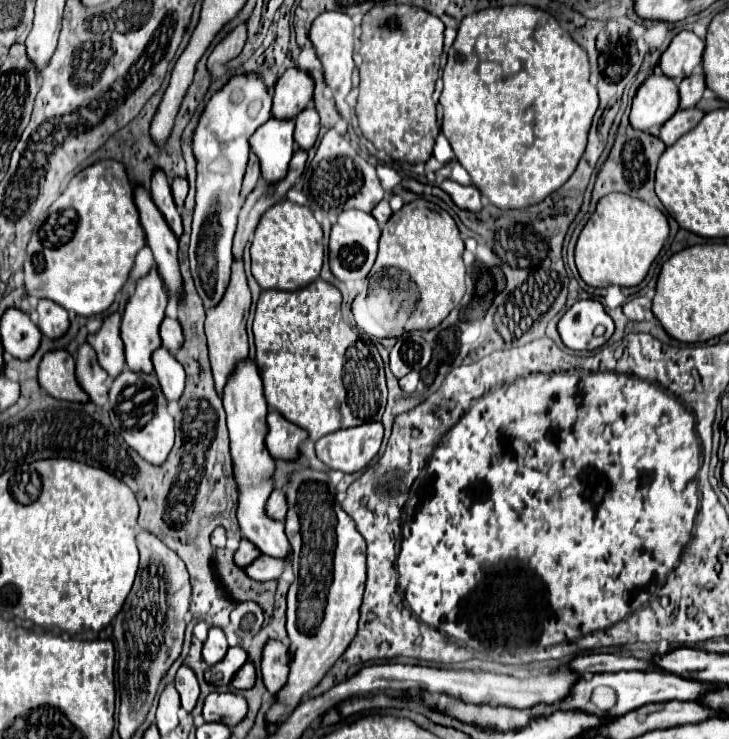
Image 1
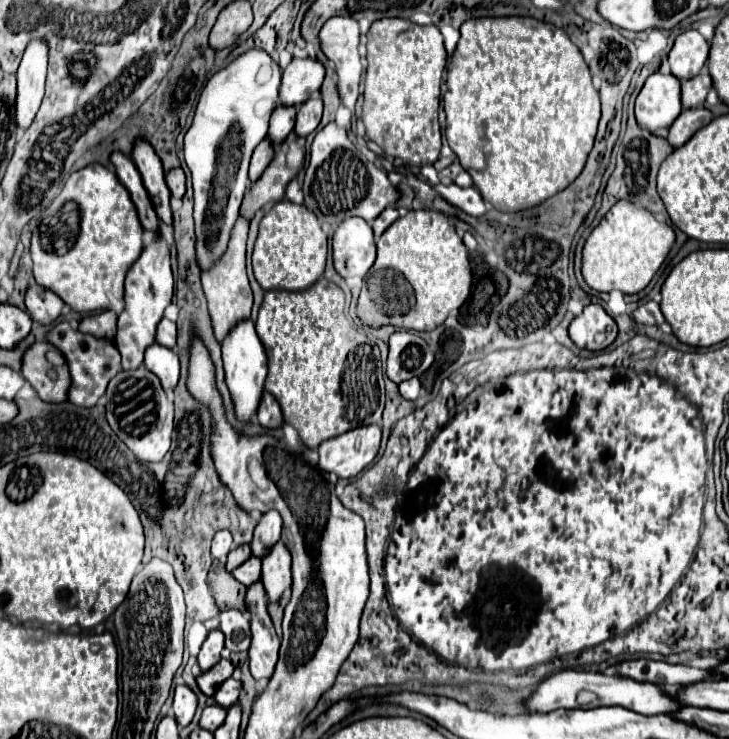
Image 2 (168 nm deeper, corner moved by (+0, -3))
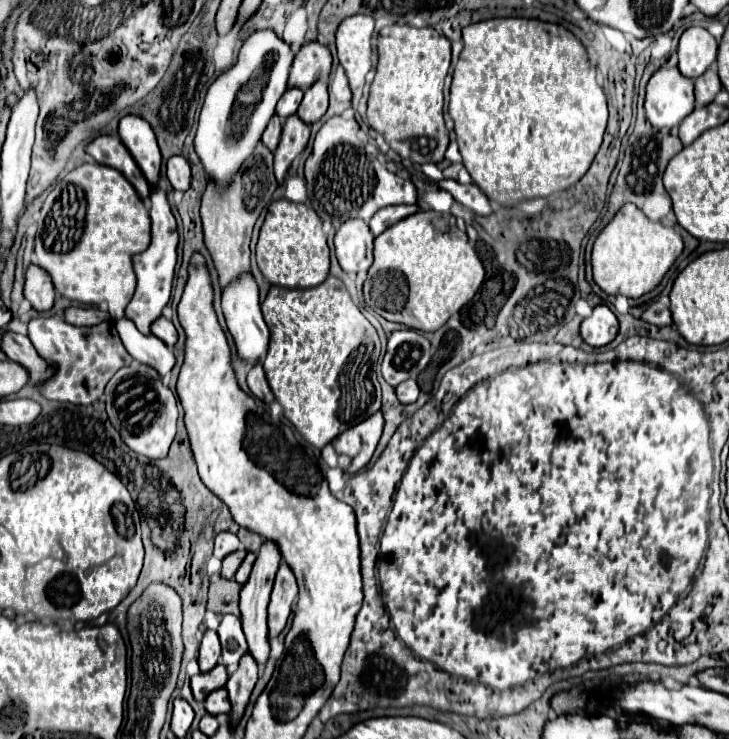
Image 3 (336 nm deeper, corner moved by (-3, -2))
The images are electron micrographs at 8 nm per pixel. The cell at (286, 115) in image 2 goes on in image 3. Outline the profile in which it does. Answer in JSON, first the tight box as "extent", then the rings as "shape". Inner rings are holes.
{"extent":[276,88,302,120],"shape":[[[288,88],[288,90],[284,92],[284,96],[280,98],[278,106],[276,106],[276,114],[278,114],[282,120],[288,118],[288,116],[292,116],[292,114],[296,114],[296,110],[298,110],[298,106],[300,106],[300,98],[302,98],[302,90],[300,90],[300,88]]]}

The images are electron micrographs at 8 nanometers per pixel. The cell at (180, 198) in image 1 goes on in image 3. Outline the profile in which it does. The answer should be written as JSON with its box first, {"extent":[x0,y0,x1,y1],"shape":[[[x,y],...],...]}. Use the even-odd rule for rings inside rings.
{"extent":[166,156,190,190],"shape":[[[172,156],[168,158],[166,164],[166,176],[170,180],[170,184],[174,186],[174,190],[188,190],[190,186],[190,164],[186,162],[184,156]]]}

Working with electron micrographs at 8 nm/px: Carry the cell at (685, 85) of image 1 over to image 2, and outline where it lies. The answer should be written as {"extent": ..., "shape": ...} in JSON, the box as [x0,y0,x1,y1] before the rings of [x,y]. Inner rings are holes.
{"extent":[681,67,711,109],"shape":[[[707,67],[701,69],[699,75],[695,75],[693,79],[681,83],[681,103],[683,109],[693,109],[693,107],[701,107],[705,103],[705,97],[711,89],[711,77]]]}

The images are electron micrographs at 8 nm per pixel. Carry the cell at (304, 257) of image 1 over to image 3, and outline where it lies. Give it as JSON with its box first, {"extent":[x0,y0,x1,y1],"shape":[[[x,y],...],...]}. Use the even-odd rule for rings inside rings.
{"extent":[256,198,330,288],"shape":[[[286,198],[270,204],[260,238],[256,244],[256,262],[274,286],[312,288],[326,280],[330,266],[330,248],[322,232],[322,220],[306,204],[296,204]]]}

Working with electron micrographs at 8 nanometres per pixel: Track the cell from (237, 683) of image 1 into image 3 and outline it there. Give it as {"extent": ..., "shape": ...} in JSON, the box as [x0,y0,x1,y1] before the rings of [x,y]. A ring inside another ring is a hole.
{"extent":[204,688,230,716],"shape":[[[220,688],[220,690],[214,690],[212,694],[208,694],[208,698],[204,700],[204,708],[212,716],[228,714],[230,712],[230,700],[228,700],[226,688]]]}

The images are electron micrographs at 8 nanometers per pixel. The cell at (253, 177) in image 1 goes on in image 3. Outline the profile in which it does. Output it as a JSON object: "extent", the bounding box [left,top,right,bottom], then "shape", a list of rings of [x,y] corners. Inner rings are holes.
{"extent":[262,114,282,150],"shape":[[[278,114],[272,116],[272,122],[268,122],[264,134],[262,134],[262,142],[270,148],[270,150],[276,150],[278,142],[280,142],[280,132],[282,132],[282,122],[278,118]]]}

